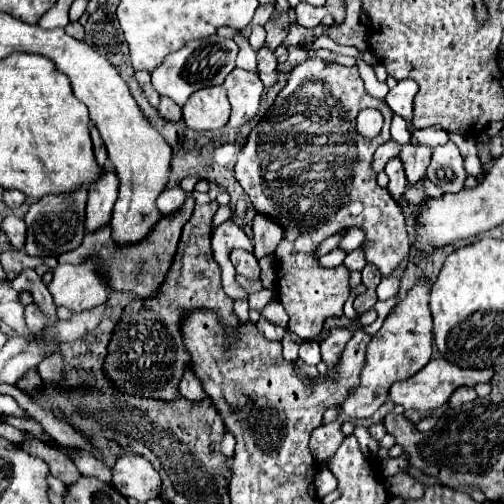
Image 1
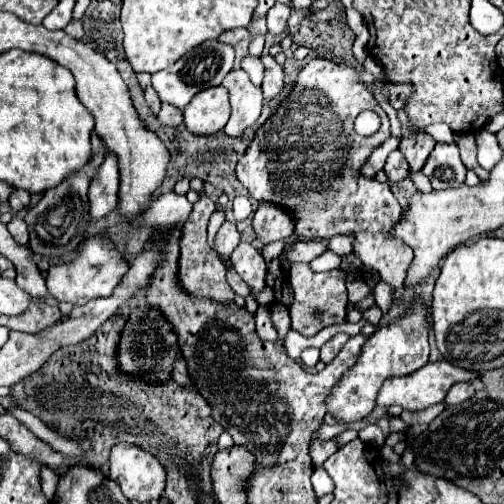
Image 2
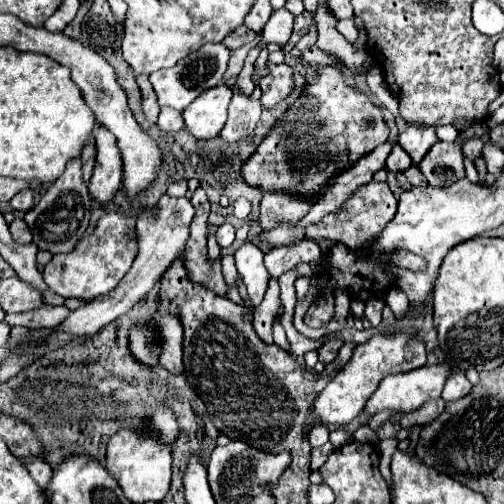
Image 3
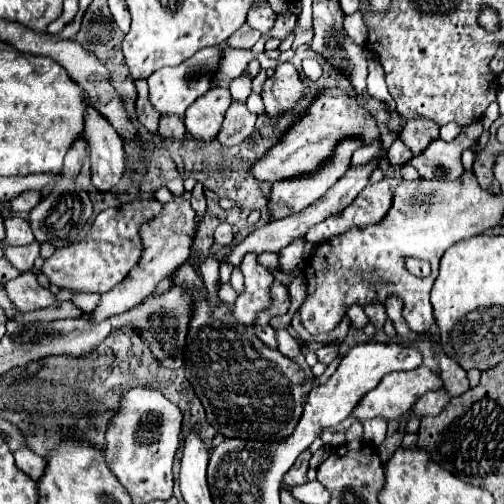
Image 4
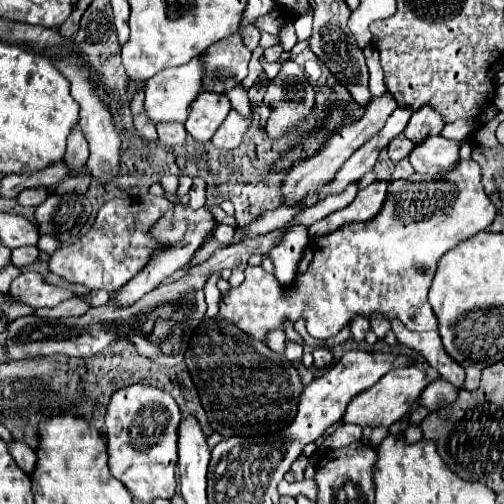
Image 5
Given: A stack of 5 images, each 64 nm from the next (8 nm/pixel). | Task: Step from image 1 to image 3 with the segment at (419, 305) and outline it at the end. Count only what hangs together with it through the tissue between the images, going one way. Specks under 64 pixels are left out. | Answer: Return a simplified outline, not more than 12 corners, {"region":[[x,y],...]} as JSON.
{"region":[[372,336],[312,402],[344,426],[384,376],[426,364],[420,338]]}

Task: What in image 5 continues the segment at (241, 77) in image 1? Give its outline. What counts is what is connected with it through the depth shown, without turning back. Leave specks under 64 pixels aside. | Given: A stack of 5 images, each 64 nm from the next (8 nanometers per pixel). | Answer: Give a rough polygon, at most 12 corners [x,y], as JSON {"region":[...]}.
{"region":[[234,110],[214,134],[212,144],[232,150],[242,142],[250,118]]}

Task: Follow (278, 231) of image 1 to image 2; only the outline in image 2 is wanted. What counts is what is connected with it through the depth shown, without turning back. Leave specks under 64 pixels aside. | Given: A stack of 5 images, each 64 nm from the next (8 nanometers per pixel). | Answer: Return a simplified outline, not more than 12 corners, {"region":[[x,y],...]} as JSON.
{"region":[[260,204],[252,226],[262,242],[294,232],[294,216]]}

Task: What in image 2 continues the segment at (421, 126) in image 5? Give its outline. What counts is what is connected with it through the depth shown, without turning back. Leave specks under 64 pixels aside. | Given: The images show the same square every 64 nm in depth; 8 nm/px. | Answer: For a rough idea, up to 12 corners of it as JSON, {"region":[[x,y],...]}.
{"region":[[424,130],[400,140],[410,170],[420,170],[436,140]]}

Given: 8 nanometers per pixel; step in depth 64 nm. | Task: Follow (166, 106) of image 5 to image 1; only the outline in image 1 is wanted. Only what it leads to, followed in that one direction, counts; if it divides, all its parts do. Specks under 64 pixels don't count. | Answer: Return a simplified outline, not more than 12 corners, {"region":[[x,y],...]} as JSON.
{"region":[[194,40],[152,72],[178,106],[234,70],[238,46]]}

